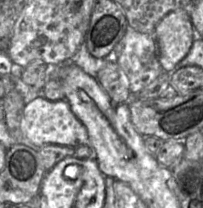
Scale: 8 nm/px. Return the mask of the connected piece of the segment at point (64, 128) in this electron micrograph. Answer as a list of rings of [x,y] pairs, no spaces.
[[[23,91],[26,104],[23,109],[21,131],[24,136],[24,145],[35,148],[52,144],[77,148],[88,145],[89,137],[86,127],[72,112],[69,103],[63,99],[50,101],[41,96],[40,92]]]

